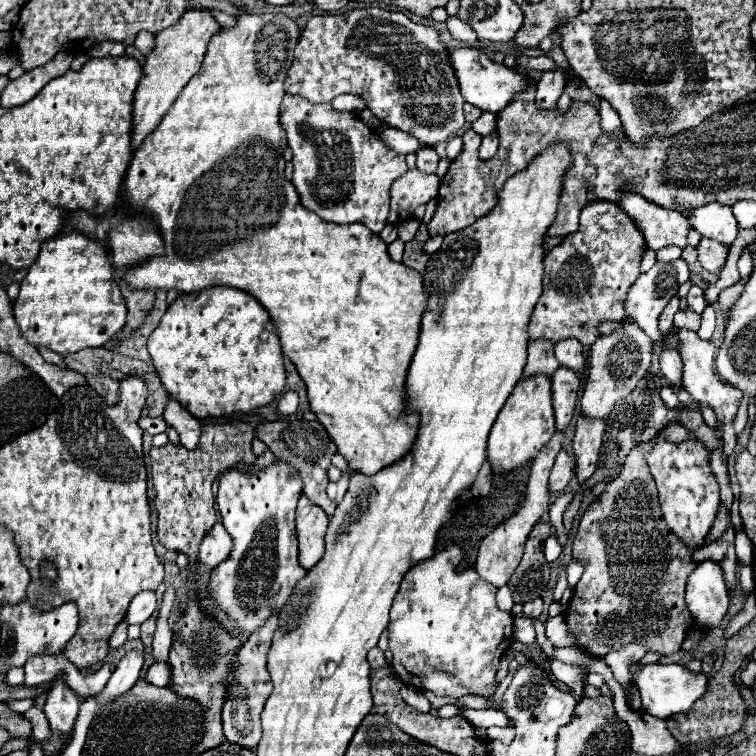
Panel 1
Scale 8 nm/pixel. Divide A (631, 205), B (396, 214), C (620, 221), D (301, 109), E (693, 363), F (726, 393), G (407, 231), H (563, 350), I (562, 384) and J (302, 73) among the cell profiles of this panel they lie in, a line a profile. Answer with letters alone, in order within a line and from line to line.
A
B
C
D
E F
G
H
I
J

